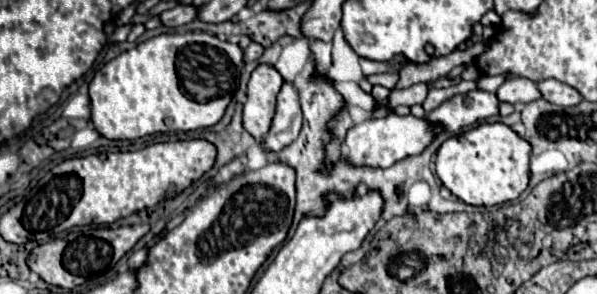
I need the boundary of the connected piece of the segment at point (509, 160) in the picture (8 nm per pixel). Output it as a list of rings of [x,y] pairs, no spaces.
[[[483,123],[461,135],[453,135],[437,151],[435,173],[461,201],[475,207],[493,207],[517,199],[529,183],[531,145],[503,123]]]

